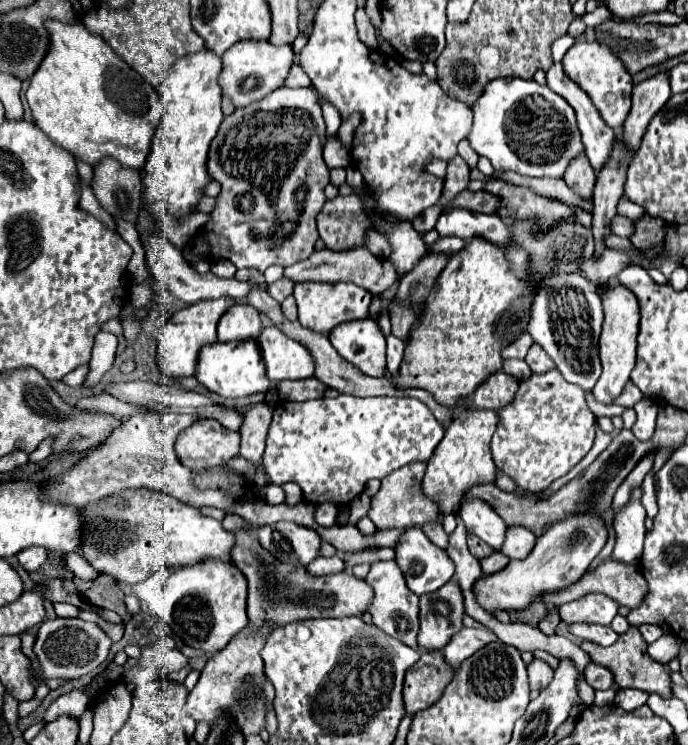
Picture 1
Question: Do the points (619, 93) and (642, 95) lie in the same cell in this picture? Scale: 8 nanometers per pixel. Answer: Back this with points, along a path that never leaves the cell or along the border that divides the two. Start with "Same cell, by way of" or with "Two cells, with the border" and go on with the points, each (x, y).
Two cells, with the border (620, 136), (623, 133), (623, 124), (625, 118), (628, 116), (628, 113), (630, 113), (631, 96), (635, 84)

